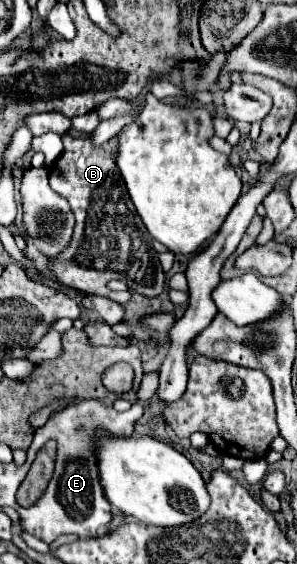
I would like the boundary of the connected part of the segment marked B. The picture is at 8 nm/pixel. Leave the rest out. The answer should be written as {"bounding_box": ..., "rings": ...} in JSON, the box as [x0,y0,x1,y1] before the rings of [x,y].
{"bounding_box":[48,133,166,297],"rings":[[[66,133],[62,137],[62,143],[64,143],[64,151],[50,165],[48,179],[50,179],[50,187],[70,203],[72,213],[76,217],[76,225],[74,225],[74,235],[70,239],[70,247],[66,247],[66,251],[62,251],[62,255],[58,255],[58,259],[50,259],[52,275],[56,277],[58,283],[72,287],[72,289],[78,289],[78,291],[84,291],[84,293],[108,295],[106,283],[110,279],[120,279],[130,289],[136,289],[138,293],[142,293],[146,297],[162,295],[166,277],[164,277],[162,265],[158,261],[158,253],[152,247],[152,237],[146,231],[142,219],[138,217],[134,203],[130,201],[124,179],[122,179],[118,165],[116,165],[118,139],[114,137],[106,143],[102,143],[100,147],[96,147],[92,143],[92,137],[70,137]]]}

